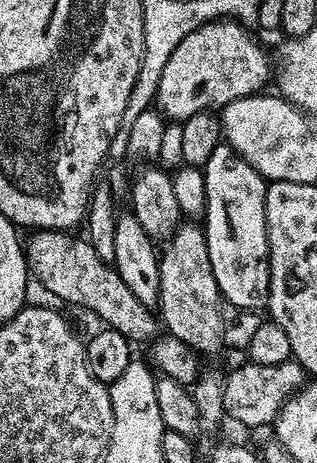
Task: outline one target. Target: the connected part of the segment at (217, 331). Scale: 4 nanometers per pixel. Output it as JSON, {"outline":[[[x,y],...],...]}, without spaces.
{"outline":[[[184,222],[168,237],[160,257],[160,302],[158,316],[167,335],[186,342],[201,357],[212,356],[224,344],[222,297],[210,262],[204,229],[199,223]]]}

